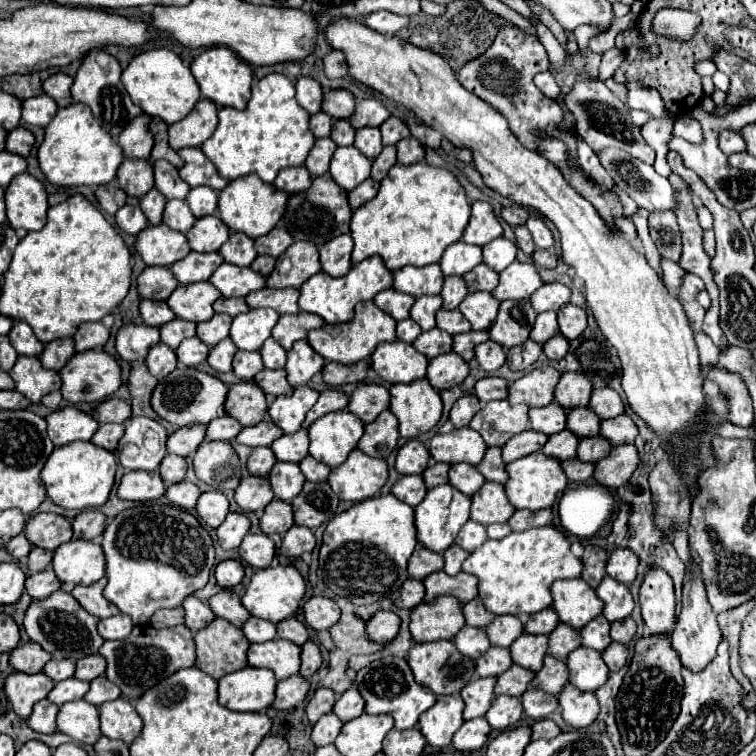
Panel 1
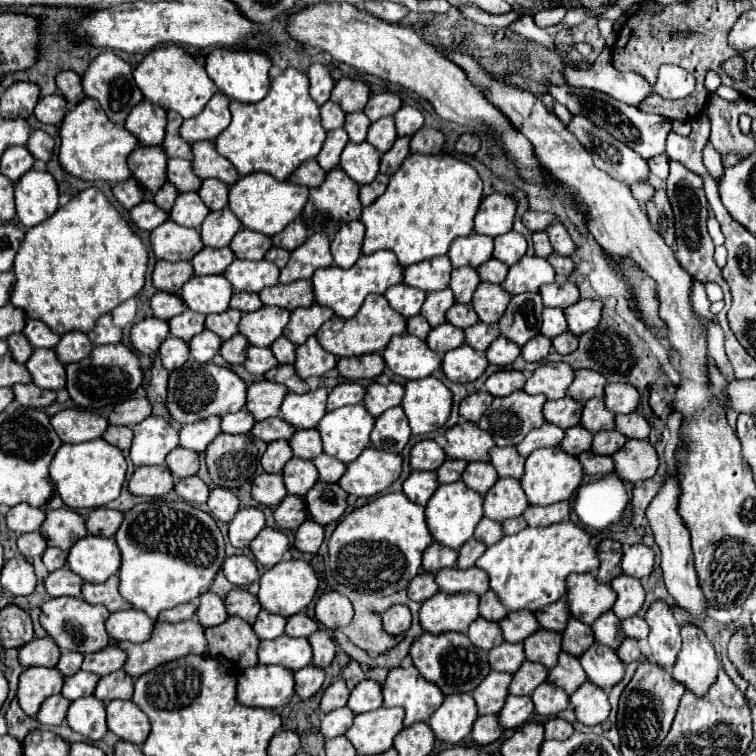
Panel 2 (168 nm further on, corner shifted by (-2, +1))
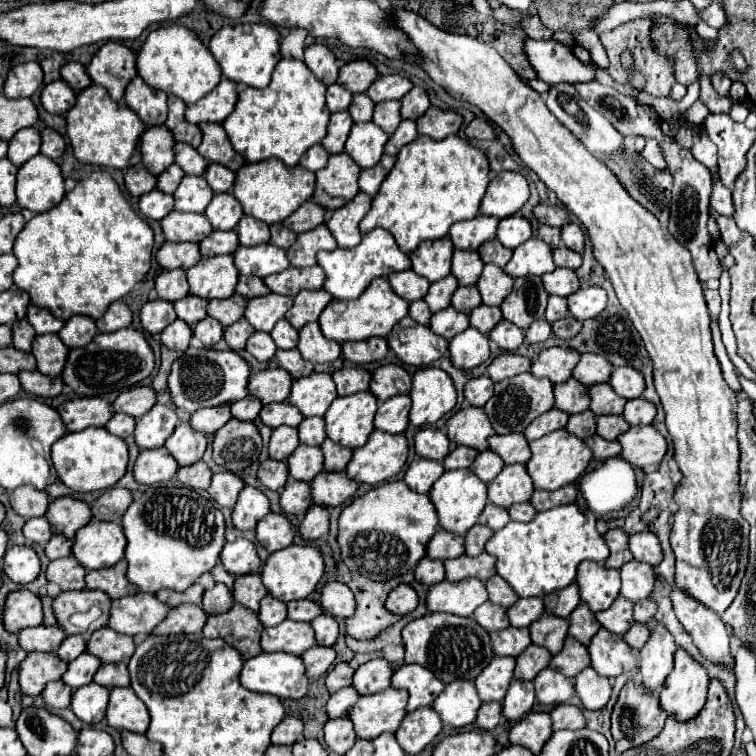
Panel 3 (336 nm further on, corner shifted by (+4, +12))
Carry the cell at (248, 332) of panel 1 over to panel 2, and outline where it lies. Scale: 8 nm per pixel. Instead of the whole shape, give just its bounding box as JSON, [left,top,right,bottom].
[239,307,289,347]

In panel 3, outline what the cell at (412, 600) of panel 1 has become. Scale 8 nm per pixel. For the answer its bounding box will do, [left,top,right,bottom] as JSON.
[415,558,445,586]

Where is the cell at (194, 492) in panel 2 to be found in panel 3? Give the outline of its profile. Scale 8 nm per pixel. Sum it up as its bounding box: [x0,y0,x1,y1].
[177,460,213,490]

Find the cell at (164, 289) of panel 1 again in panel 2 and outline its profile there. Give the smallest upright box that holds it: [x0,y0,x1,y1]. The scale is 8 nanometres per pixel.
[153,261,193,293]

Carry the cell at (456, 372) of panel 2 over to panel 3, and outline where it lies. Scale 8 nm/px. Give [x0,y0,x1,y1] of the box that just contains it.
[449,328,491,370]

